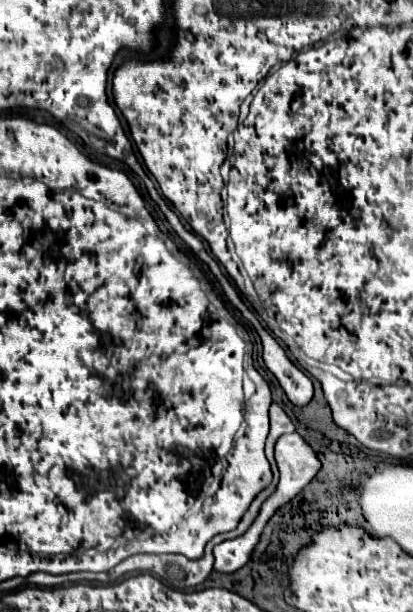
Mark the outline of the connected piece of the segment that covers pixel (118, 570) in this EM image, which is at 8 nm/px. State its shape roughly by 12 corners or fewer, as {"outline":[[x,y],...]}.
{"outline":[[210,541],[204,557],[132,555],[112,569],[152,573],[176,589],[200,585],[214,565]]}

